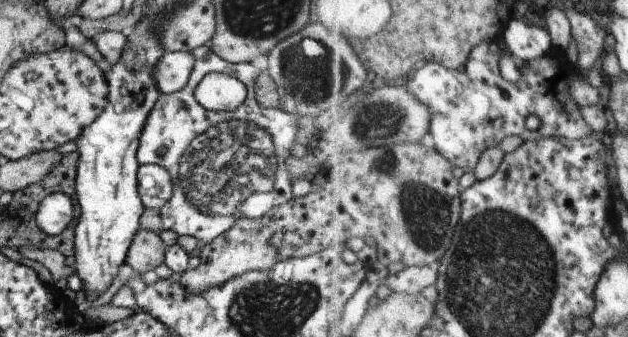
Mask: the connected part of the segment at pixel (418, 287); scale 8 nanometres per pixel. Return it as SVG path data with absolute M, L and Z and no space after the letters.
M417 265L388 276L386 284L393 291L418 295L424 292L428 286L437 285L438 280L439 272L436 266L420 267Z

